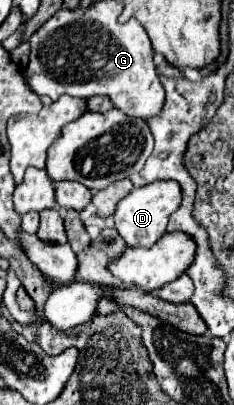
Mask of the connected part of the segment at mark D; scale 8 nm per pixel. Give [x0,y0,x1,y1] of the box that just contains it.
[114,180,182,248]

